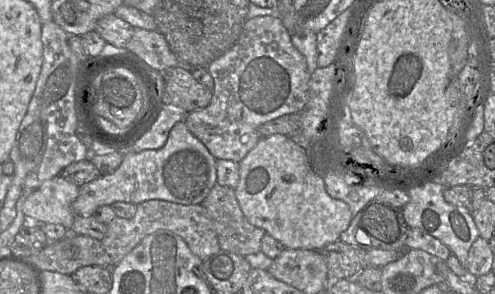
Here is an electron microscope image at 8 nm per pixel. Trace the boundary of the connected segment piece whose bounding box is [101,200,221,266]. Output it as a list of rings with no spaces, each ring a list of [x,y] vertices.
[[[149,200],[138,204],[132,218],[115,217],[107,225],[106,235],[101,243],[112,260],[112,266],[115,266],[146,236],[158,230],[169,230],[179,235],[187,243],[191,252],[201,260],[221,249],[212,219],[202,204],[184,205],[164,200]]]

